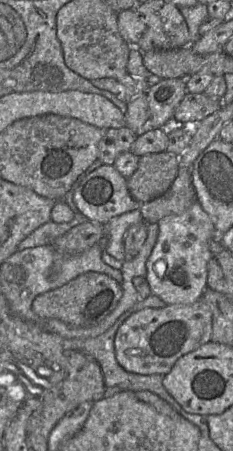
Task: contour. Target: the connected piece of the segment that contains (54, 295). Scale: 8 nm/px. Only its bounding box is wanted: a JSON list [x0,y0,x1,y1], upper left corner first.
[32,272,122,327]

